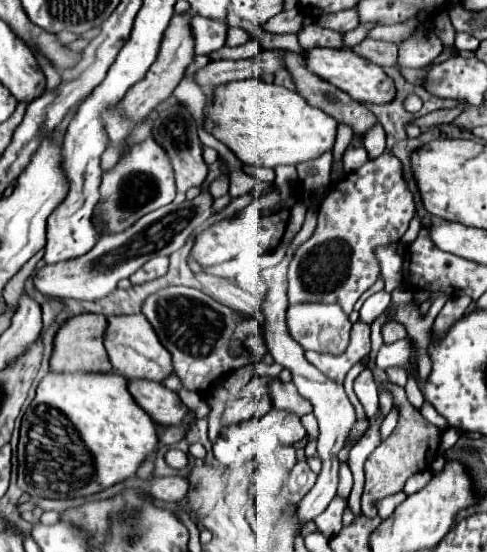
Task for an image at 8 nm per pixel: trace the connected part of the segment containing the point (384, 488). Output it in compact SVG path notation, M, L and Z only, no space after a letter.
M373 367L373 379L375 379L379 389L387 387L391 391L393 405L399 409L399 421L397 421L397 427L393 429L393 433L387 439L383 439L383 443L365 461L365 487L363 487L363 495L361 495L361 511L367 517L377 517L375 501L403 491L403 485L411 475L429 469L431 461L439 453L437 449L439 449L441 435L443 435L437 427L429 425L423 419L423 415L405 399L405 389L403 387L397 387L397 385L389 383L383 369Z

